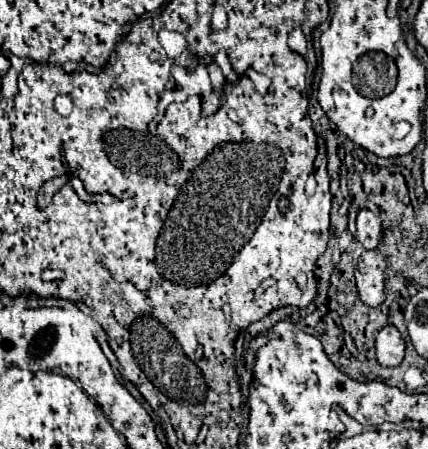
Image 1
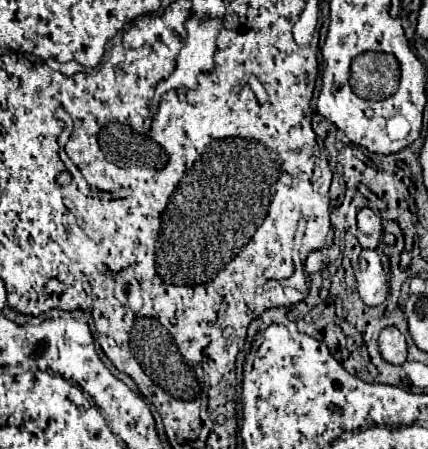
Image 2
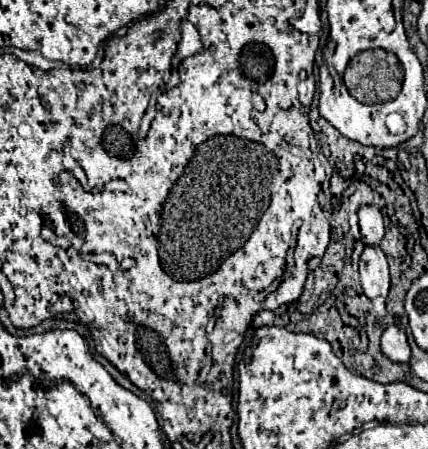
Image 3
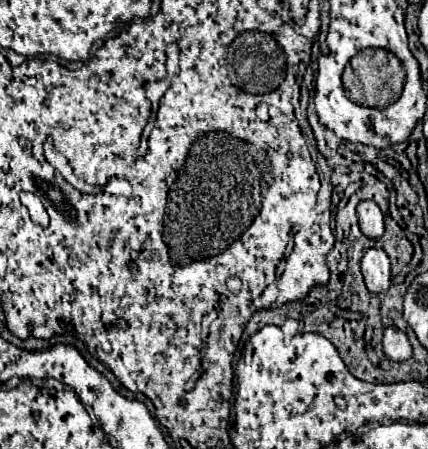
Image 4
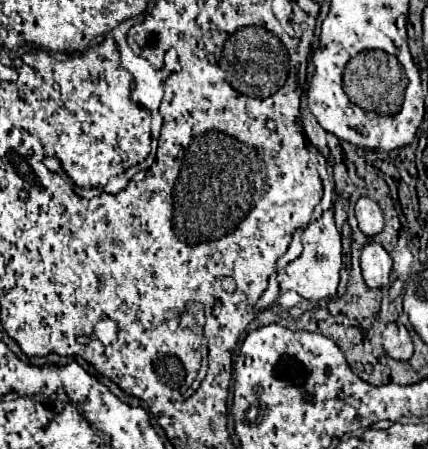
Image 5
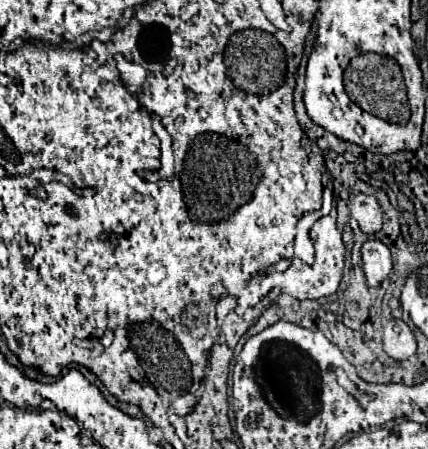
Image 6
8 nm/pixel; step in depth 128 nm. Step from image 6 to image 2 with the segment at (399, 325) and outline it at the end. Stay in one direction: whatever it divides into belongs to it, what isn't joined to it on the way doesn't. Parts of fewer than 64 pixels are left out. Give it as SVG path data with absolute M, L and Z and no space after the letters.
M396 326L384 328L380 332L378 344L380 344L380 354L386 362L390 362L390 364L404 364L406 362L406 338Z

